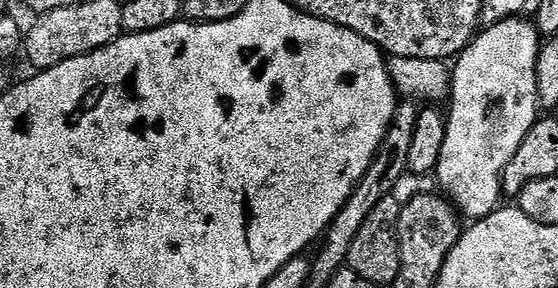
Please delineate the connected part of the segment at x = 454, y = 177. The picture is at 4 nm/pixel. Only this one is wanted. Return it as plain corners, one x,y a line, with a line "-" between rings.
516,17
488,24
456,56
457,68
454,66
451,71
451,102
448,104
450,107
447,107
447,137
443,141
443,153
439,153
435,176
440,190
452,200
466,220
485,219
492,211
497,210
503,199
503,173
511,157
515,157
515,149
523,145
523,137
527,137
527,133
539,118
537,58
542,42
536,22
525,17

